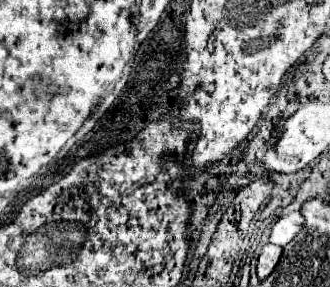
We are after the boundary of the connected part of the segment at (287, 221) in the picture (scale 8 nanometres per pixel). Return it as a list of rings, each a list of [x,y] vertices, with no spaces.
[[[299,211],[295,213],[289,213],[285,217],[281,217],[275,225],[273,225],[273,231],[271,231],[271,237],[269,241],[279,245],[279,247],[285,247],[297,233],[299,229],[303,227],[303,215]]]

